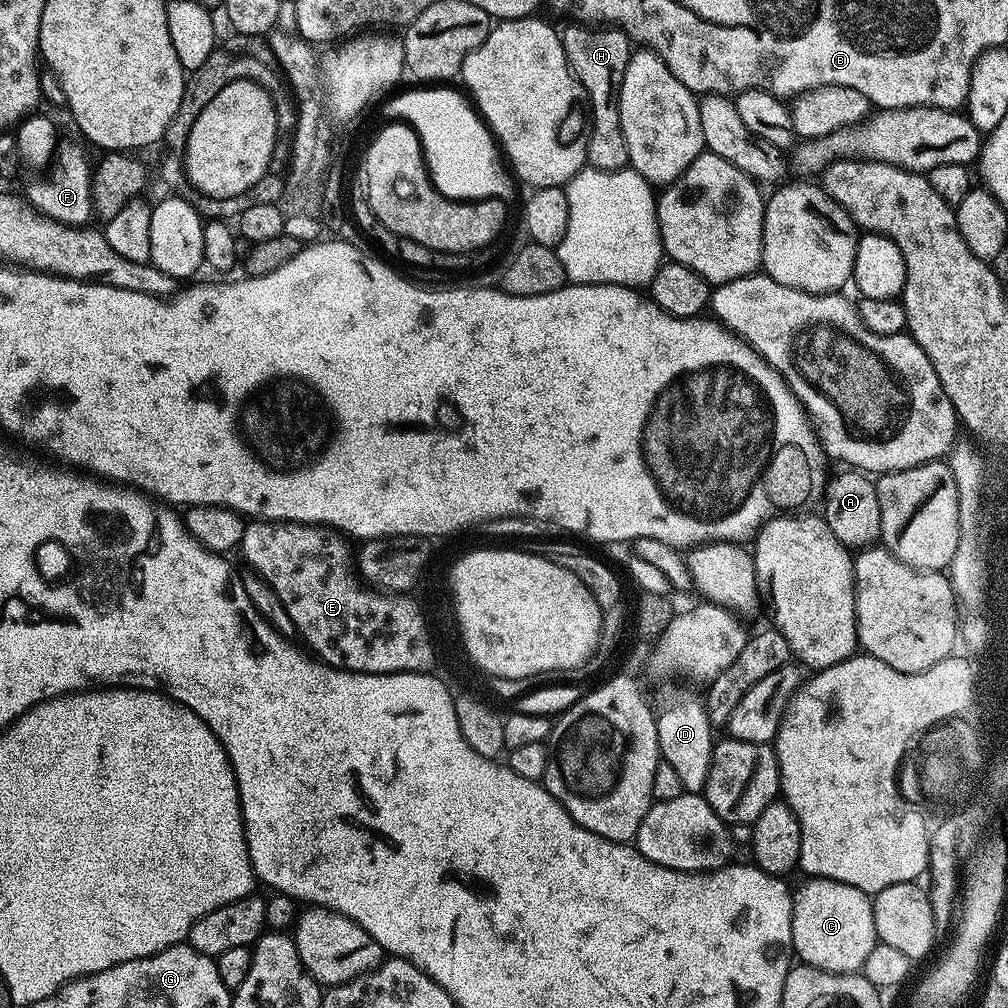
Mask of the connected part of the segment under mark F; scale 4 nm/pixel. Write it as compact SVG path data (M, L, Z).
M61 139L57 143L54 155L54 167L56 166L56 169L53 172L46 173L45 176L38 177L37 180L30 181L25 186L22 196L32 208L40 212L41 215L48 216L54 222L71 226L84 226L89 223L87 220L93 219L94 216L92 204L92 169L94 164L91 159L88 161L87 150L89 151L89 149L79 139L76 140Z

